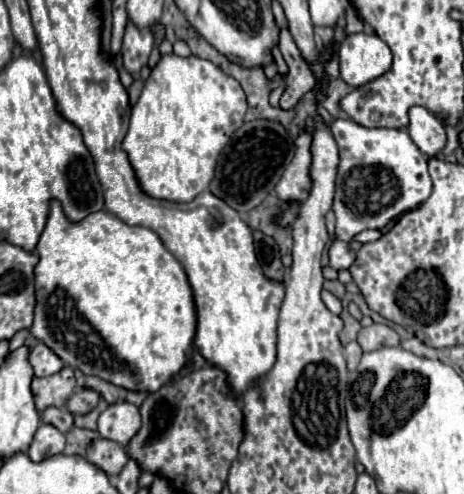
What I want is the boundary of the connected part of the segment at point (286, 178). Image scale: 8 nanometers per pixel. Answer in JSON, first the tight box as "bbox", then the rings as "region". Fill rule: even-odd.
{"bbox":[275,132,313,202],"region":[[[301,132],[295,138],[295,158],[287,166],[285,174],[281,176],[275,192],[281,200],[297,200],[305,202],[309,198],[309,192],[313,188],[313,180],[309,176],[311,172],[311,142],[313,134],[311,132]]]}

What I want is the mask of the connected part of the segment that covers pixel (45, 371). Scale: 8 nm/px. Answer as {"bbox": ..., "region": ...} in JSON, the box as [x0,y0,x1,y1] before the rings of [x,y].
{"bbox":[29,342,63,376],"region":[[[39,342],[31,354],[29,354],[29,364],[33,366],[33,372],[35,376],[51,376],[55,374],[57,370],[63,368],[63,362],[43,344]]]}

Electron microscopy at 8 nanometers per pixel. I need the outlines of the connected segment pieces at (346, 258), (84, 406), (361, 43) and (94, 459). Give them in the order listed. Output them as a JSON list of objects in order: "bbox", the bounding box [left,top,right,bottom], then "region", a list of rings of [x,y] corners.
[{"bbox":[329,240,357,270],"region":[[[335,240],[331,244],[331,250],[329,250],[329,266],[335,268],[335,270],[349,270],[353,264],[355,264],[355,258],[357,254],[351,250],[349,244],[341,242],[341,240]]]},{"bbox":[65,390,99,416],"region":[[[81,390],[81,392],[75,392],[67,400],[65,408],[73,416],[85,416],[85,414],[89,414],[97,406],[97,402],[99,402],[99,392],[95,392],[95,390]]]},{"bbox":[339,34,393,88],"region":[[[349,34],[339,46],[339,68],[341,78],[359,88],[391,68],[393,54],[389,46],[375,34]]]},{"bbox":[85,438,129,476],"region":[[[99,438],[89,444],[85,458],[91,464],[95,464],[97,468],[105,470],[105,474],[117,476],[123,470],[125,462],[129,460],[129,454],[123,446],[117,446],[117,442],[109,442],[105,438]]]}]

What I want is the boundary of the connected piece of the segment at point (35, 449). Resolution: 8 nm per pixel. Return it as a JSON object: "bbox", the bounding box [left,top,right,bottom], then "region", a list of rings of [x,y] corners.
{"bbox":[27,424,65,462],"region":[[[41,424],[39,430],[35,432],[35,438],[33,438],[27,454],[33,462],[41,462],[55,454],[61,454],[63,448],[65,448],[65,436],[55,426]]]}

